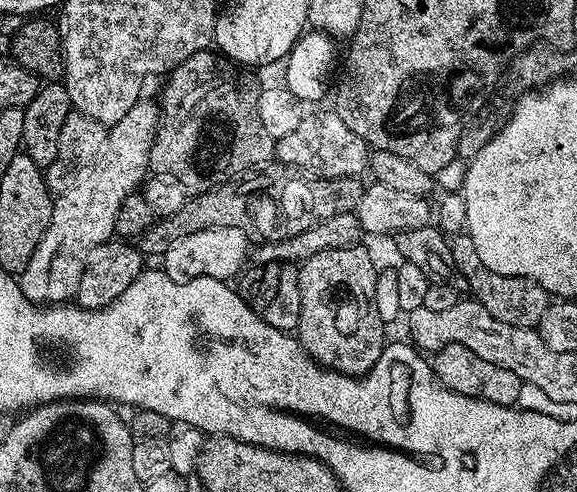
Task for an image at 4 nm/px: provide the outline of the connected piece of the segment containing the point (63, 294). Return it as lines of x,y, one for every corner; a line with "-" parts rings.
148,97
142,98
131,109
127,109
127,117
123,117
123,121
112,124
106,130
103,145
99,145
95,161
82,175
81,180
54,198
51,221
47,225
45,235
39,241
35,253
31,253
31,261
19,275
21,292
25,294
26,299
38,305
65,305
76,296
83,269
87,265
87,257
91,257
91,249
114,238
115,217
119,213
119,205
123,205
125,198
134,194
147,178
149,154
157,137
158,126
158,104
154,100
152,103

